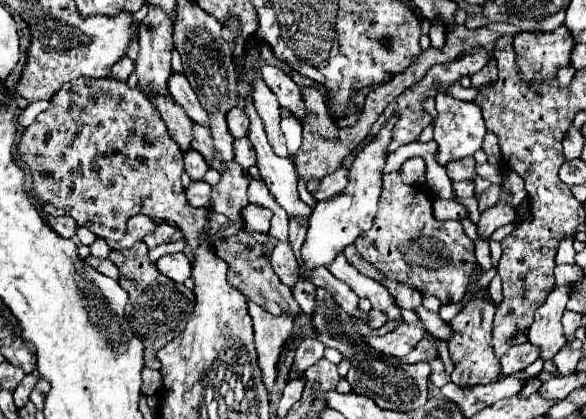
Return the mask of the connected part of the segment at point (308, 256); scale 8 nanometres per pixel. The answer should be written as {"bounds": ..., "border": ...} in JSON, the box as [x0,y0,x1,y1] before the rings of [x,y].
{"bounds":[302,117,394,279],"border":[[[394,117],[382,127],[378,137],[356,155],[356,159],[350,167],[350,183],[348,183],[346,191],[342,191],[342,195],[316,203],[316,207],[312,209],[312,215],[308,219],[306,241],[302,245],[304,279],[308,279],[316,267],[328,267],[336,259],[336,255],[340,255],[364,231],[368,231],[372,227],[378,197],[382,191],[382,167],[386,161],[386,147],[392,139],[392,127],[394,127]]]}

